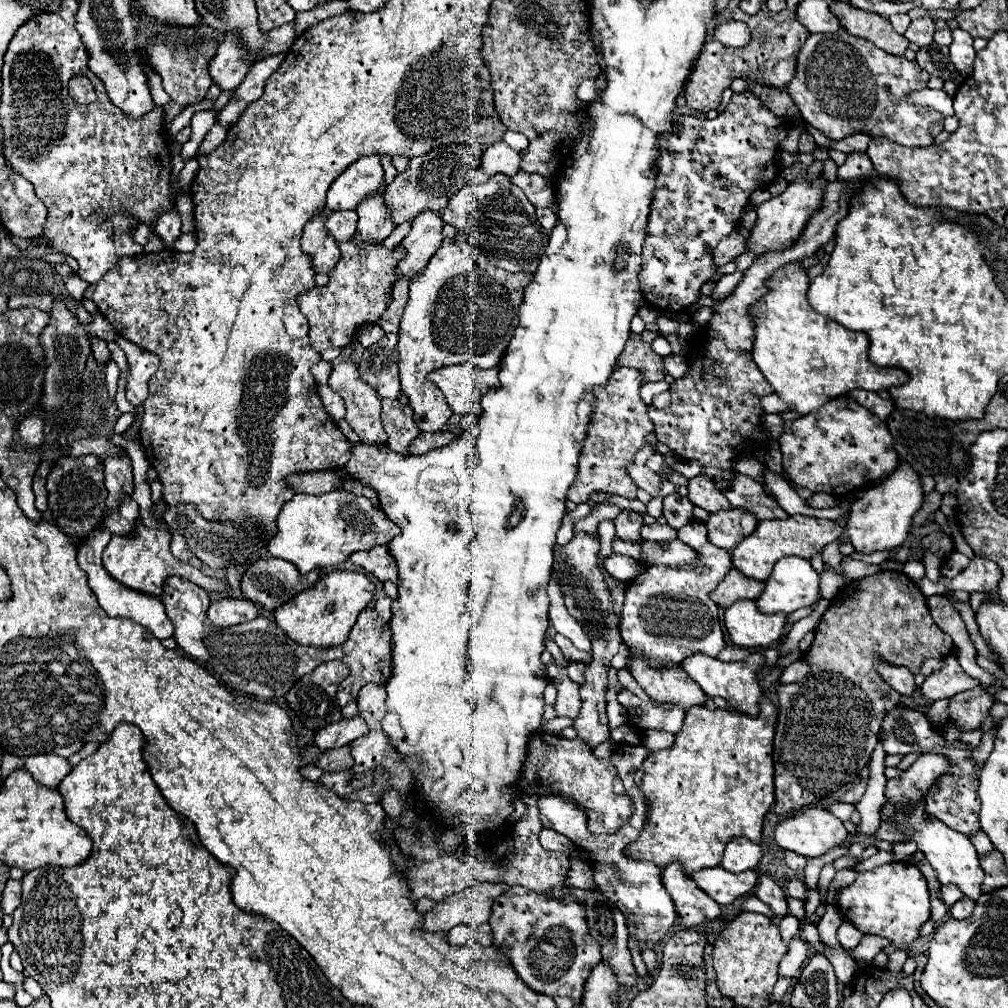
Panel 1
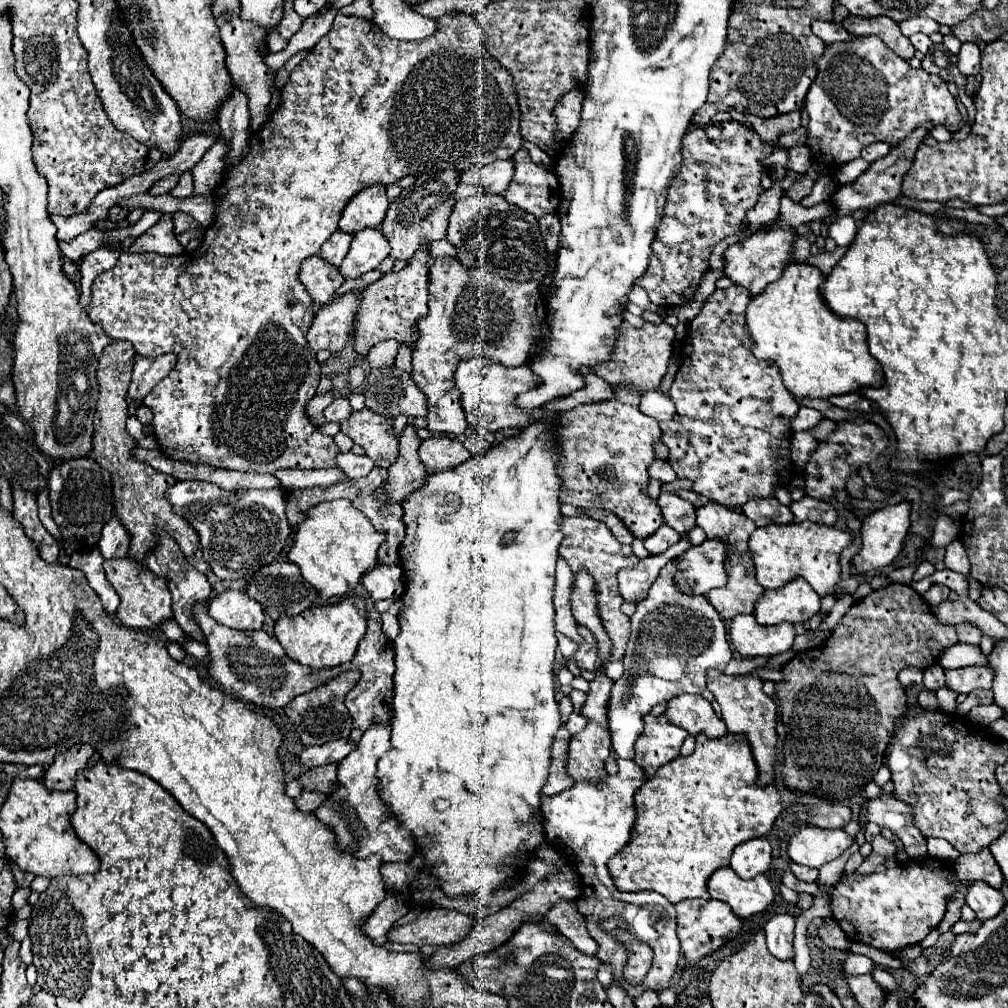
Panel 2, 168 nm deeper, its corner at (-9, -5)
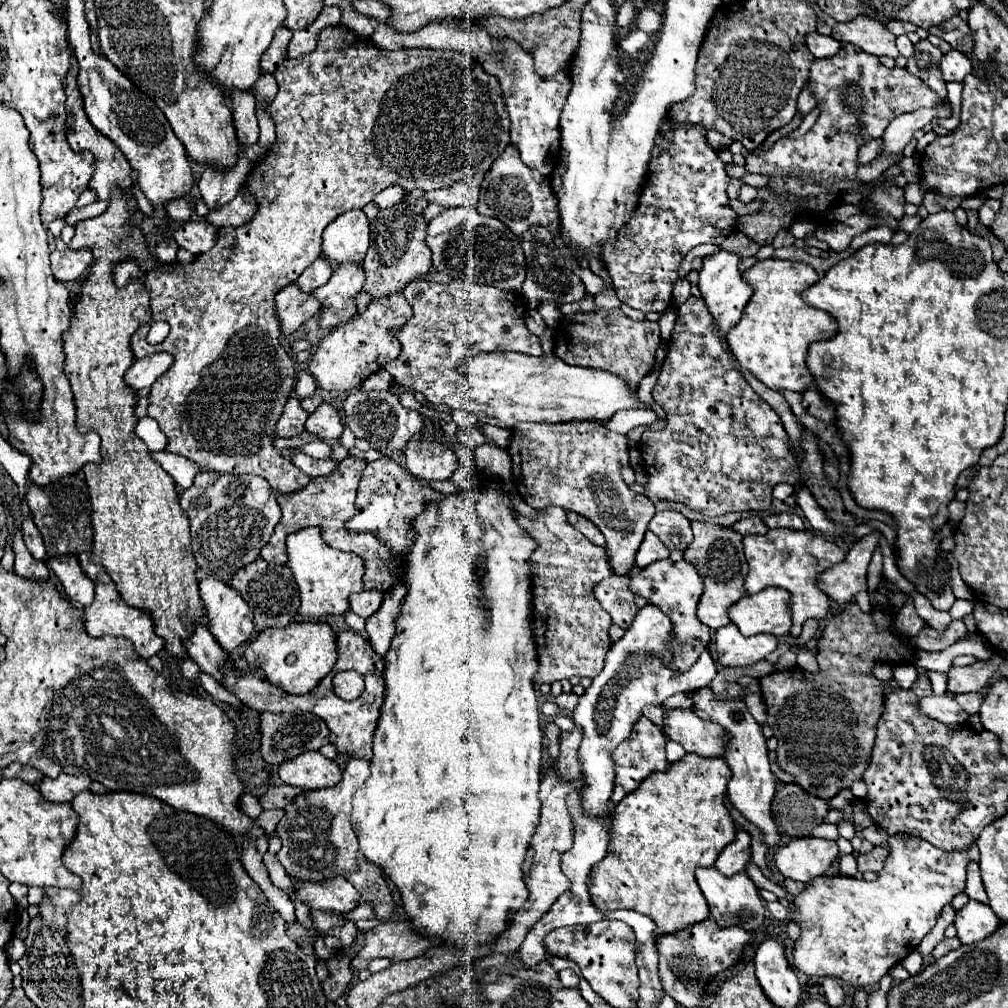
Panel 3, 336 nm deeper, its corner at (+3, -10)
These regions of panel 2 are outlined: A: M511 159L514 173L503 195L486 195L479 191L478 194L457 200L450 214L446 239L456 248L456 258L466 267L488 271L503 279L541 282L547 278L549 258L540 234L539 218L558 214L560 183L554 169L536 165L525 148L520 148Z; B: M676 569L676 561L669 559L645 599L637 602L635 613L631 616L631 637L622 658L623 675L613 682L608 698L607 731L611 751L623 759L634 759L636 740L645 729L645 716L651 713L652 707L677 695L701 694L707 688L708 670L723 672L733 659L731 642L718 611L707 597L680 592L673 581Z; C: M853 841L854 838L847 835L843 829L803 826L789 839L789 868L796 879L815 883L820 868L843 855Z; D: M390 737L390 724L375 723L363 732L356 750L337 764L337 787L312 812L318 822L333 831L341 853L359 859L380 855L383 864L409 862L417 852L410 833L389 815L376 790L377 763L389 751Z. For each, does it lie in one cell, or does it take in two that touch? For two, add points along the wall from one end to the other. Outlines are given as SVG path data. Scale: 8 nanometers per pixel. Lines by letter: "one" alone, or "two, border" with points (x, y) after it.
A: two, border (503, 195), (508, 202), (538, 218)
B: one
C: two, border (791, 862), (804, 864), (818, 870)
D: one

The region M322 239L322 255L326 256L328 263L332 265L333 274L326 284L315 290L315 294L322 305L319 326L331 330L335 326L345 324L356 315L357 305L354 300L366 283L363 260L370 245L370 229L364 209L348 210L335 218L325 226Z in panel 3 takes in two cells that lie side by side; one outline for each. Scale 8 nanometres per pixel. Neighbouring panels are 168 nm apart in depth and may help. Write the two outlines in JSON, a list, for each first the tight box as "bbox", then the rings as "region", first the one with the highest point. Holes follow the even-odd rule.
[{"bbox":[322,209,370,271],"region":[[[352,209],[335,218],[323,230],[322,255],[335,271],[339,264],[363,262],[370,245],[369,219],[364,209]]]},{"bbox":[315,261,365,330],"region":[[[347,261],[339,264],[330,280],[315,290],[322,305],[319,326],[331,330],[351,320],[357,313],[355,297],[365,283],[363,262]]]}]

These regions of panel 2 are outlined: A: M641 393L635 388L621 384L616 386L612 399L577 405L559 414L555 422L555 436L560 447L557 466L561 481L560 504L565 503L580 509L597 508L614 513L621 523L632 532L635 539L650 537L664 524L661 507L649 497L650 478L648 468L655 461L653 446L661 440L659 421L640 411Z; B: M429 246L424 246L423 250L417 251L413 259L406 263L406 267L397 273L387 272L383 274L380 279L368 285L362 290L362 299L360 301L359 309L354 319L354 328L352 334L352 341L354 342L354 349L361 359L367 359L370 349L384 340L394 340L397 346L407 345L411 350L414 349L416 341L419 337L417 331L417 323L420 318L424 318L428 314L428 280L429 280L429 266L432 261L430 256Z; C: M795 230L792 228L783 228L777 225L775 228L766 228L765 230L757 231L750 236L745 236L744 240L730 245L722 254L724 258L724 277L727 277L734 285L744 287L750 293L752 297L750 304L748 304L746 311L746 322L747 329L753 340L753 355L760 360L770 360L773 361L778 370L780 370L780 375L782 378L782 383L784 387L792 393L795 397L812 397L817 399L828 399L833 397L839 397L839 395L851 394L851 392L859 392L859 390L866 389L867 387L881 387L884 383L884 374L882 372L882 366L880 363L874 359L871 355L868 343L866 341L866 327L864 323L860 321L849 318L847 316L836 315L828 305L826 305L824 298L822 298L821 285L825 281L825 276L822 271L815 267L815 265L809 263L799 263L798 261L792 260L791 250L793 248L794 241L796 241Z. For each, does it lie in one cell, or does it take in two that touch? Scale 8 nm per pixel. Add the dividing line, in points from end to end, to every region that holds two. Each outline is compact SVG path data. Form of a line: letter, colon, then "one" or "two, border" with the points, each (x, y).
A: one
B: one
C: two, border (791, 259), (783, 267), (782, 273), (778, 278), (772, 280), (756, 296), (752, 297)

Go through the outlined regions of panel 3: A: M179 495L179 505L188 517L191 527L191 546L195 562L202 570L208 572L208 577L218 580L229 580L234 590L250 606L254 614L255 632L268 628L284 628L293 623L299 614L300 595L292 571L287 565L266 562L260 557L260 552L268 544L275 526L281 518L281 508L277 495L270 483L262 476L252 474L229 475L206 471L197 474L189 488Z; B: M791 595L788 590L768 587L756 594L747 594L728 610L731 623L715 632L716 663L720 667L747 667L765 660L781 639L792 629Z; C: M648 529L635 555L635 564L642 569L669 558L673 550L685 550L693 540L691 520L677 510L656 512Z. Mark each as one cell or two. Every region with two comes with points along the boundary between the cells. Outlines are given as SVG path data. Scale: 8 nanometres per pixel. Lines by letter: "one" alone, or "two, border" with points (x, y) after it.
A: two, border (259, 558), (242, 567), (229, 582)
B: two, border (731, 623), (746, 636), (765, 632), (781, 638)
C: two, border (649, 528), (660, 540), (671, 550)

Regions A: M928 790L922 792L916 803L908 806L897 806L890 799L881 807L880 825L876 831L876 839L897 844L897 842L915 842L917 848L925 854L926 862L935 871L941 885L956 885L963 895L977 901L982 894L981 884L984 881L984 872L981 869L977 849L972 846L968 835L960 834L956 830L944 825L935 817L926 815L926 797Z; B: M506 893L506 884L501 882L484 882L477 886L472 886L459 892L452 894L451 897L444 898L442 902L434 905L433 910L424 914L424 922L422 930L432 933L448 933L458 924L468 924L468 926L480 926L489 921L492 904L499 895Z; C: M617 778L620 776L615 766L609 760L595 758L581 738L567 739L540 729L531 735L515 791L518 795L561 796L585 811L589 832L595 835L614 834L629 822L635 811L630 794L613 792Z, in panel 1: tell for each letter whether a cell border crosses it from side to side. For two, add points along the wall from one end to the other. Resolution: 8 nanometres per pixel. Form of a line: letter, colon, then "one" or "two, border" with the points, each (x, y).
A: one
B: one
C: one

